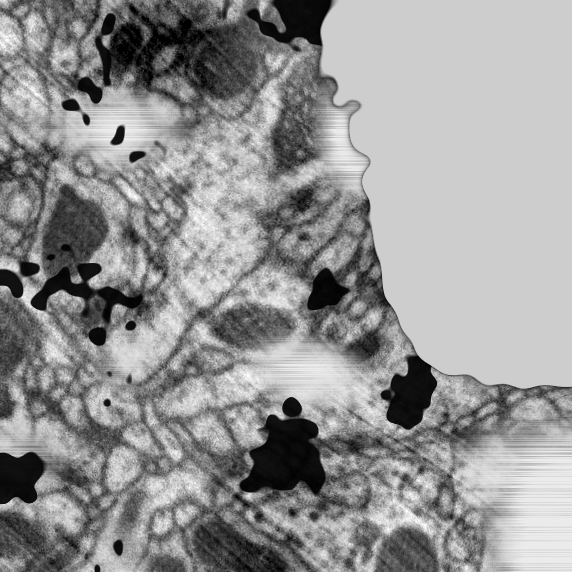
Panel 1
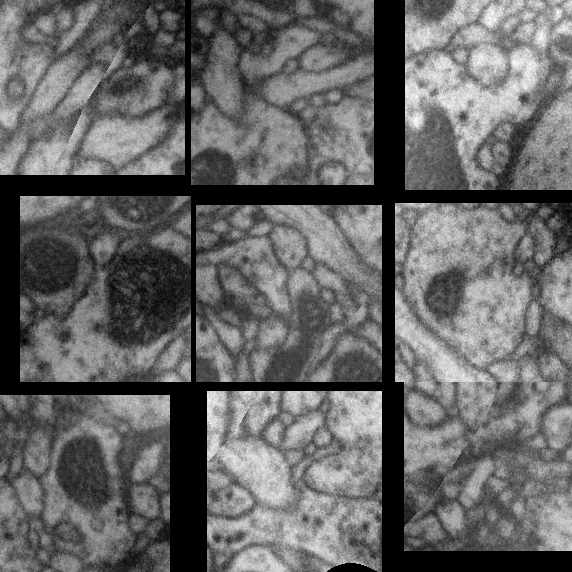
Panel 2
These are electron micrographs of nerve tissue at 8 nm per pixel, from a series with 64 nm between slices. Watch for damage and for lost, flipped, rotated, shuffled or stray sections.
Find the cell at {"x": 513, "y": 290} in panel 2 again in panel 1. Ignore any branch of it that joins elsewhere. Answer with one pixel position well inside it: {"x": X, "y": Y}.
{"x": 83, "y": 244}

